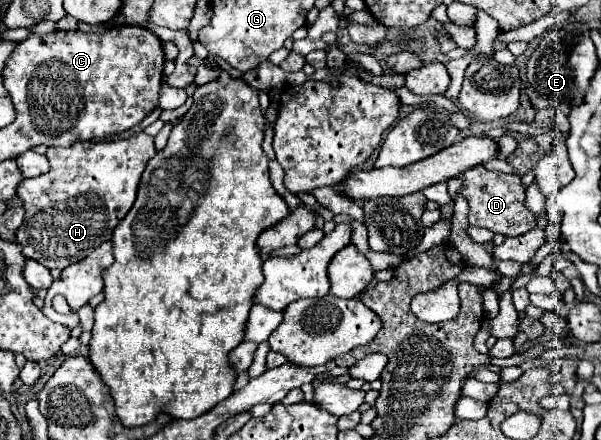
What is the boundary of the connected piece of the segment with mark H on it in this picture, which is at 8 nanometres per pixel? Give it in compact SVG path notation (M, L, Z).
M137 133L129 139L115 139L115 141L99 141L99 143L83 141L67 149L49 147L47 159L51 163L51 171L41 177L23 179L19 187L19 197L25 203L25 219L17 231L17 243L23 247L23 255L27 259L39 261L49 269L67 267L69 263L75 263L85 255L89 255L101 243L109 241L113 229L133 207L141 173L145 171L153 155L155 155L153 137L145 133Z

